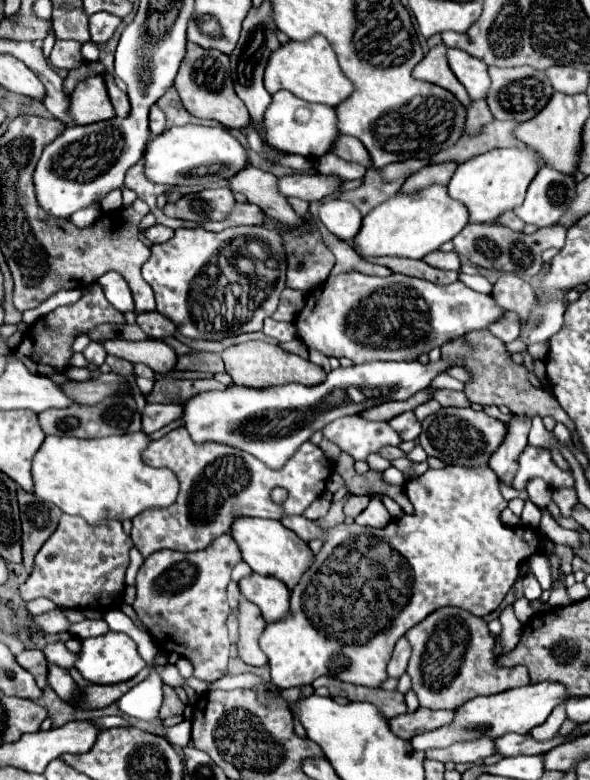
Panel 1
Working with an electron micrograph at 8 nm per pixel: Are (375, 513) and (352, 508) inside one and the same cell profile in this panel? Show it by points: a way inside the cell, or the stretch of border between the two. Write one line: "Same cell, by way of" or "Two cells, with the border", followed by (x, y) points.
Two cells, with the border (355, 519), (367, 508), (367, 505), (370, 503), (372, 495)

